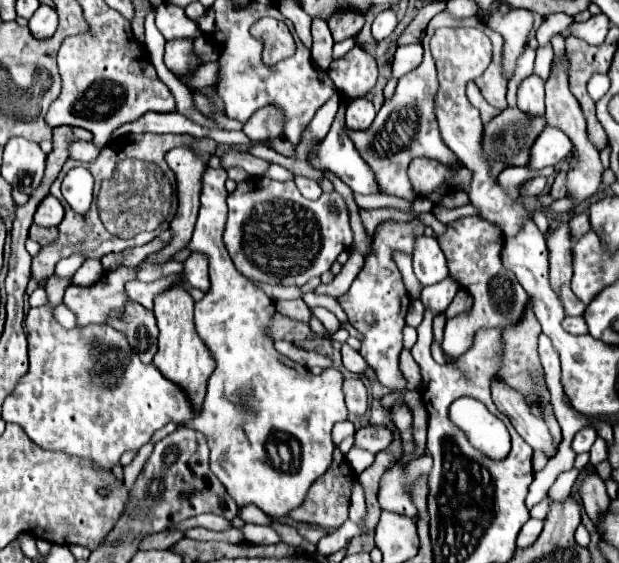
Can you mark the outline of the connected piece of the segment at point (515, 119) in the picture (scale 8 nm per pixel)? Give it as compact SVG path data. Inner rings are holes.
M506 108L502 110L498 116L494 116L490 122L484 124L484 154L490 166L490 174L492 178L496 178L504 168L508 166L528 166L530 162L530 148L534 144L534 140L540 136L540 132L546 126L546 118L544 116L530 116L524 114L520 108Z

